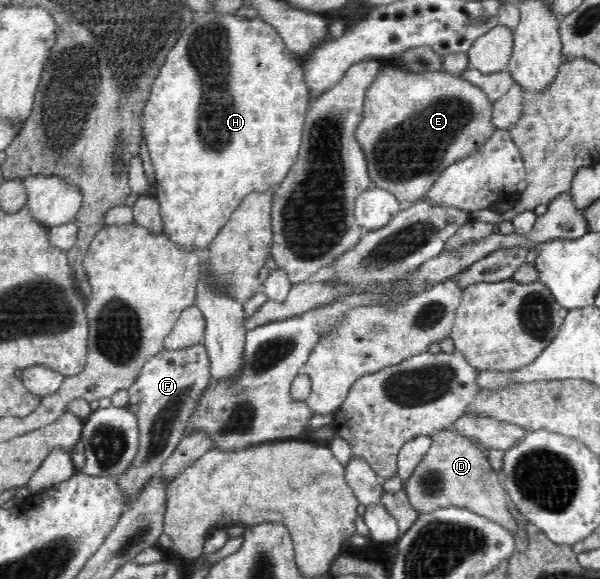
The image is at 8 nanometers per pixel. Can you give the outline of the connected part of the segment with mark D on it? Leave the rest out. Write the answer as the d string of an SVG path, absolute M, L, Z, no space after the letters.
M442 429L433 433L432 446L421 458L409 478L403 481L402 490L407 494L411 505L419 513L432 512L442 507L467 507L472 512L485 516L492 522L504 527L507 531L510 531L512 536L516 535L516 523L506 505L509 500L500 473L490 466L484 452L480 451L473 441L469 441L454 431Z

